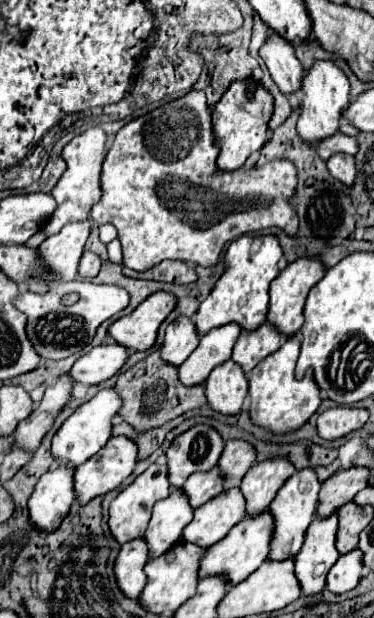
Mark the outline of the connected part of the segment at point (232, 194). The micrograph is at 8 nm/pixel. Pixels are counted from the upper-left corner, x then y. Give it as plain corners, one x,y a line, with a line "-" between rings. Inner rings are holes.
197,90
131,120
117,132
103,162
101,200
91,208
91,216
97,224
111,222
117,228
117,238
123,246
123,264
127,268
141,272
165,258
213,266
217,264
225,244
241,234
269,226
279,226
291,236
297,232
297,216
287,202
295,190
297,170
289,160
273,160
261,168
217,172
217,154
219,150
213,144
211,130
211,110
207,106
205,92

